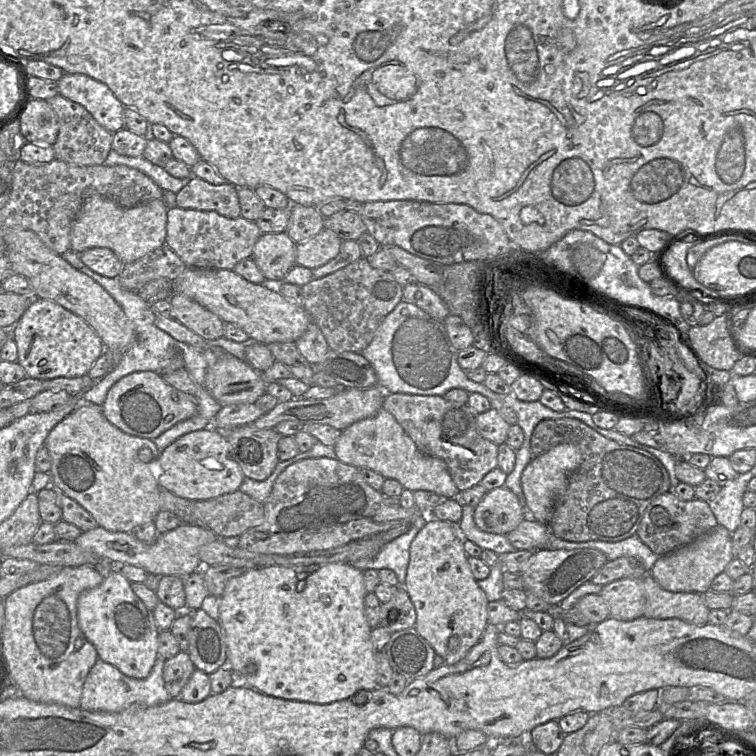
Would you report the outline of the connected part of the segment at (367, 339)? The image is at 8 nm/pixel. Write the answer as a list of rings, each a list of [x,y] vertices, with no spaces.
[[[364,256],[301,287],[303,308],[320,328],[329,348],[355,353],[367,348],[385,317],[402,301],[403,289],[391,272],[372,267]]]

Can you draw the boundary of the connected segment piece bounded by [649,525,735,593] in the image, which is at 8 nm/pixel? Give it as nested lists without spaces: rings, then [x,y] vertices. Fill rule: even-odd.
[[[718,525],[691,543],[659,556],[649,574],[667,591],[704,593],[734,558],[731,533],[724,526]]]

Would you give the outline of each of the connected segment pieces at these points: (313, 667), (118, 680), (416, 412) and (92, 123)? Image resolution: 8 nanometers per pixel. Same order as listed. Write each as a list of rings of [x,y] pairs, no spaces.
[[[329,563],[324,565],[308,566],[270,566],[248,569],[242,575],[231,578],[217,601],[211,601],[214,618],[218,620],[224,633],[227,652],[227,667],[236,677],[235,683],[254,688],[265,695],[276,698],[330,704],[347,699],[360,690],[372,691],[377,686],[377,662],[372,641],[371,631],[365,615],[365,596],[368,594],[364,586],[364,571],[348,563]]]
[[[158,656],[149,676],[145,679],[135,679],[98,658],[85,679],[80,708],[97,712],[121,712],[132,705],[156,706],[166,703],[171,697],[164,685],[164,661],[164,658]]]
[[[386,393],[382,408],[392,414],[417,448],[430,456],[441,458],[461,493],[479,483],[491,470],[498,467],[498,445],[483,438],[476,428],[476,413],[467,404],[450,402],[443,396],[422,396],[405,393]]]
[[[59,93],[43,100],[48,101],[59,122],[58,136],[52,146],[56,159],[75,165],[103,164],[112,149],[114,133],[102,127],[82,105],[66,99]]]

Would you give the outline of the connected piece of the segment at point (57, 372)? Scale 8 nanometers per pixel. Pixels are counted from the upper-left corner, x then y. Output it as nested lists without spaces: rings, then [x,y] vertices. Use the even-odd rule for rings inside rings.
[[[33,298],[9,332],[17,345],[17,363],[24,369],[26,376],[32,379],[85,376],[106,350],[101,339],[82,318],[46,299]]]

